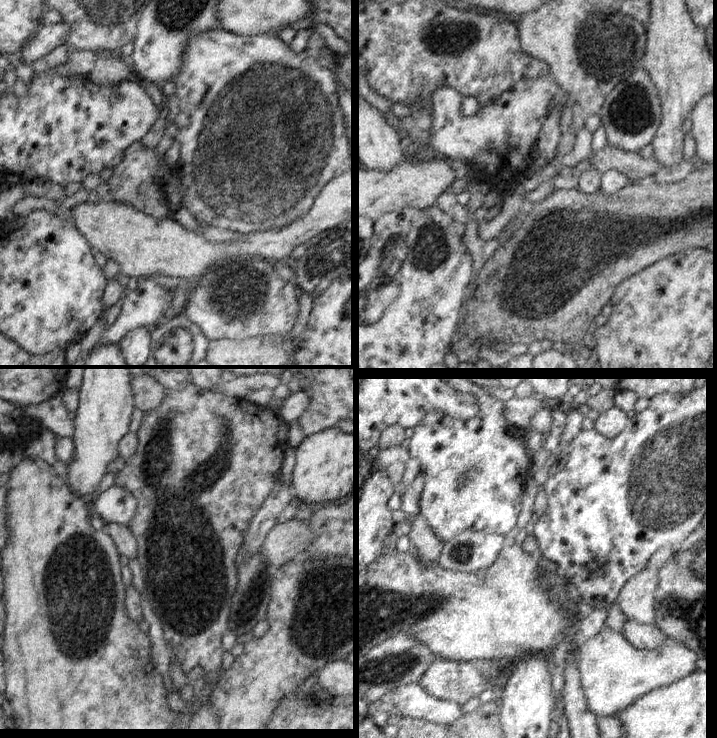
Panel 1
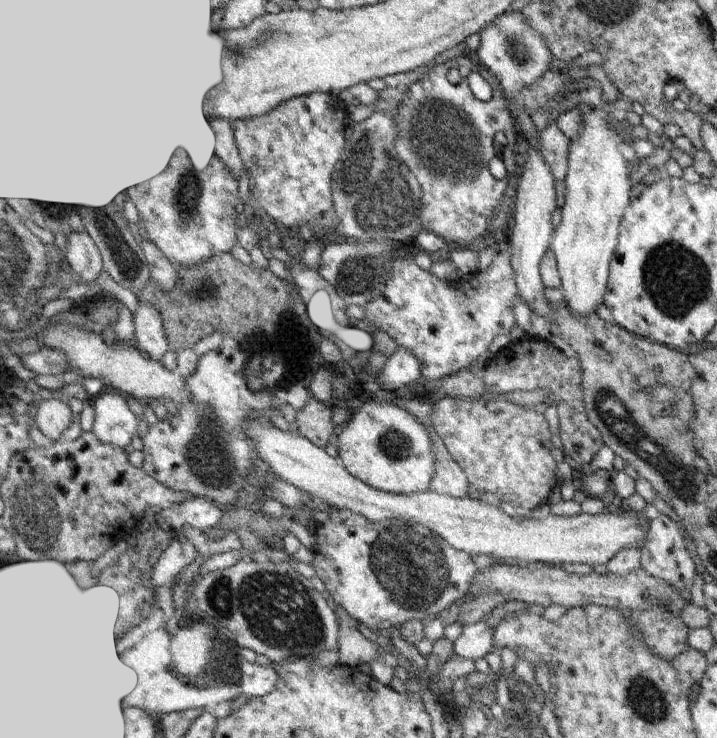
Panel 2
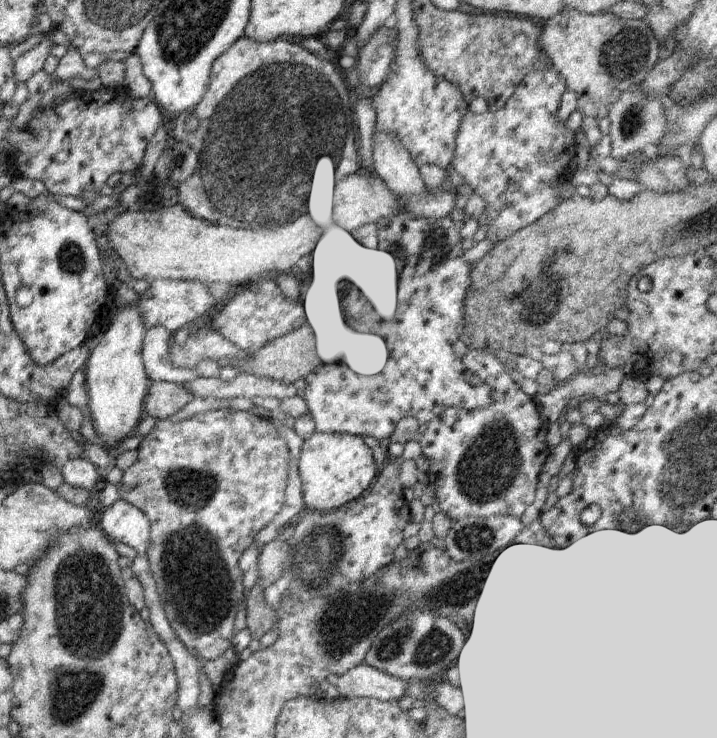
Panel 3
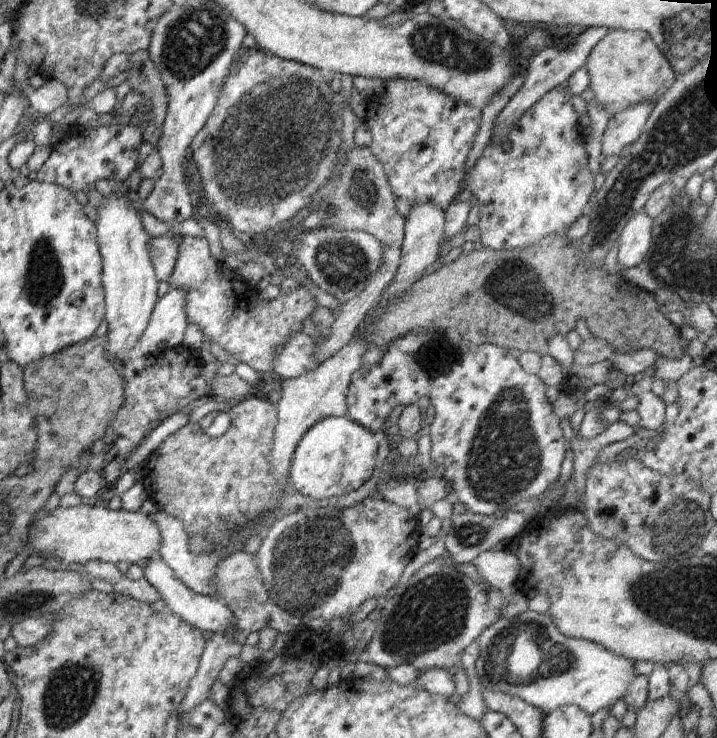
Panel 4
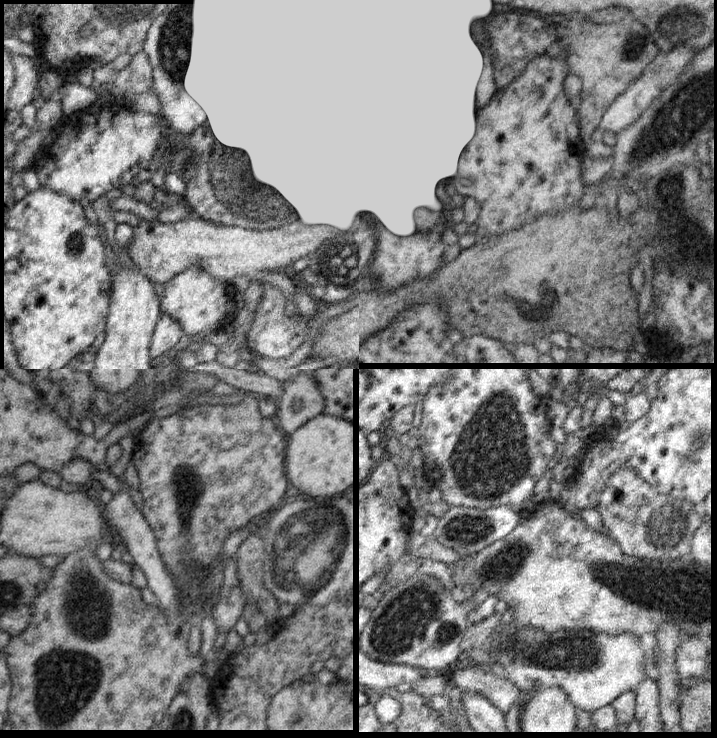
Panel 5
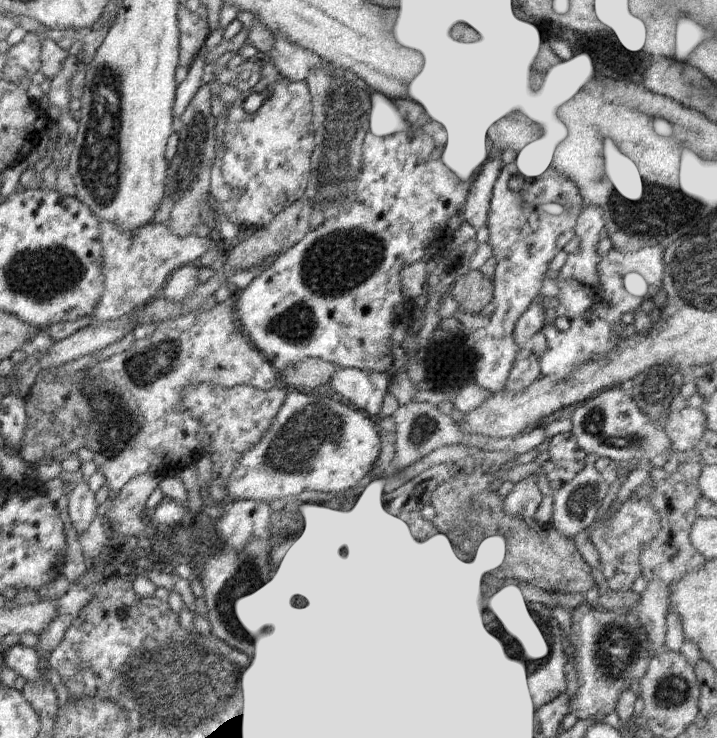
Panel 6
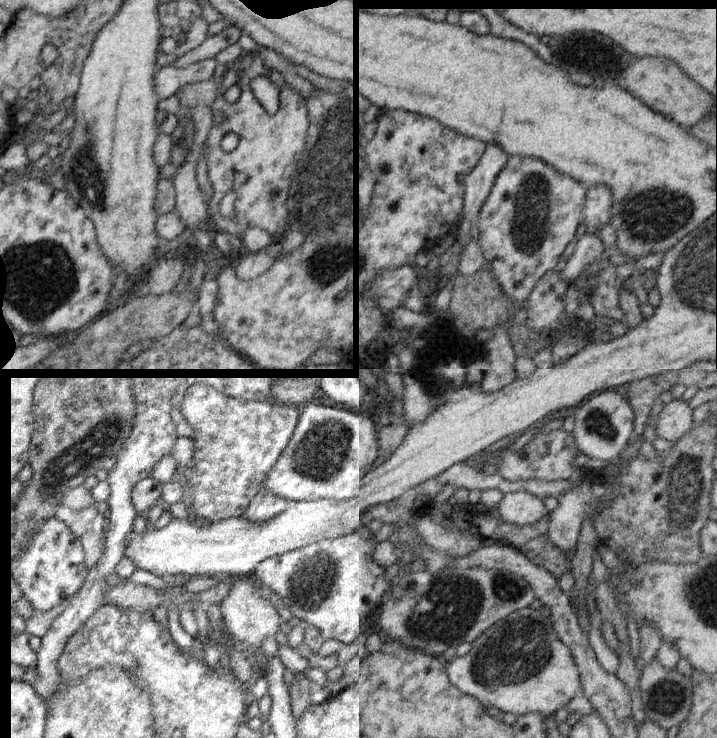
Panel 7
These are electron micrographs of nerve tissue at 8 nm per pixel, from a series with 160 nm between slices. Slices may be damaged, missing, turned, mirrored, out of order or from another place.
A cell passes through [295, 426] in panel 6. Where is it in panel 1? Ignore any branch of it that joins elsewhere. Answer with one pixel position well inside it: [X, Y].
[330, 465]

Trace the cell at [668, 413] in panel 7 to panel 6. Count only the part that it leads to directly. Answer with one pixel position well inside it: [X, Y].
[686, 427]

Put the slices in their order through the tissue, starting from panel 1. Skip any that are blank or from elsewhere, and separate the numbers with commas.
1, 3, 5, 4, 2, 7, 6

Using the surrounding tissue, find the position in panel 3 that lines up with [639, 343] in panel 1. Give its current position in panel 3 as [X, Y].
[643, 345]

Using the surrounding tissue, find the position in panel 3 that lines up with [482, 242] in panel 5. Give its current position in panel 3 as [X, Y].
[485, 248]

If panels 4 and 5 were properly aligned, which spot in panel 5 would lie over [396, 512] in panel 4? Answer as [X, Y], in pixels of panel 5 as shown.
[390, 505]

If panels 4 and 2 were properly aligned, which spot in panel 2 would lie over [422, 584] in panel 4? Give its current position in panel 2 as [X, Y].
[294, 584]

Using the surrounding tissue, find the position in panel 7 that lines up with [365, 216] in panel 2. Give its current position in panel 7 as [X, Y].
[345, 216]

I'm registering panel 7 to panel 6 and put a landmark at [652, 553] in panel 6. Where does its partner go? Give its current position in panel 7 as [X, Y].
[651, 552]

